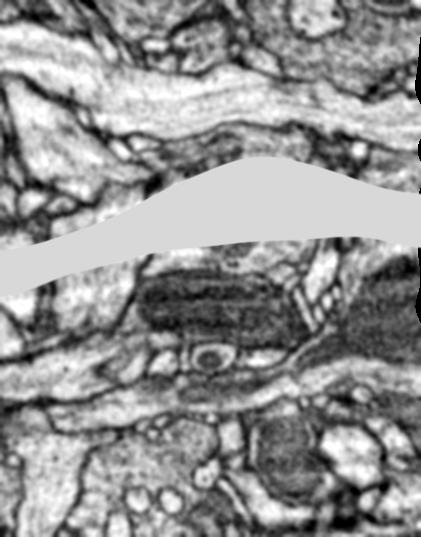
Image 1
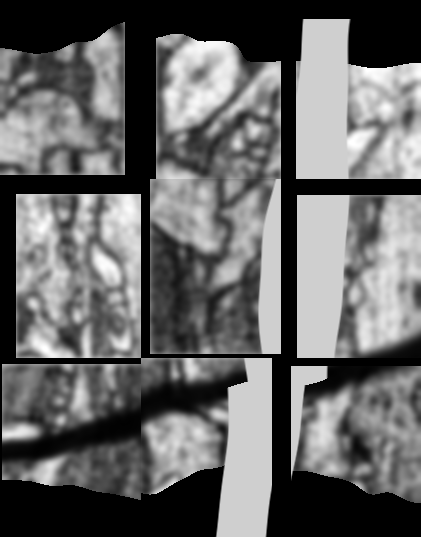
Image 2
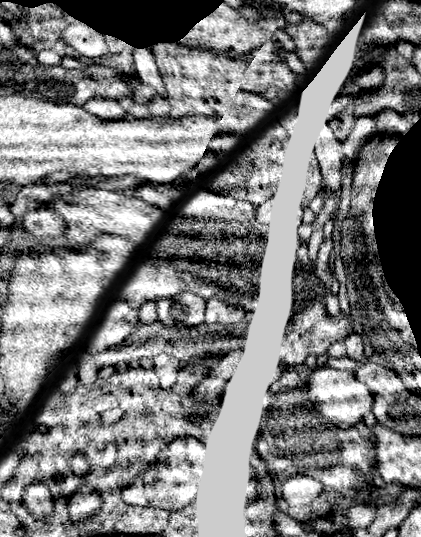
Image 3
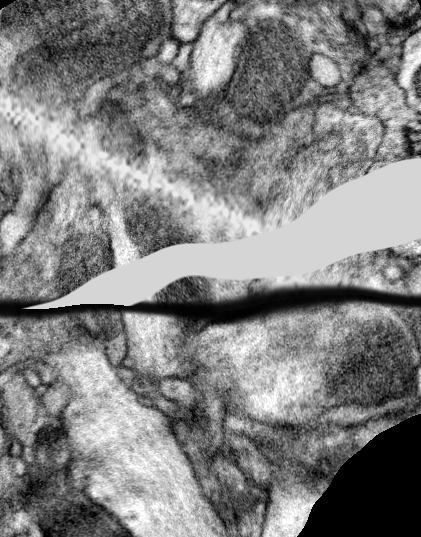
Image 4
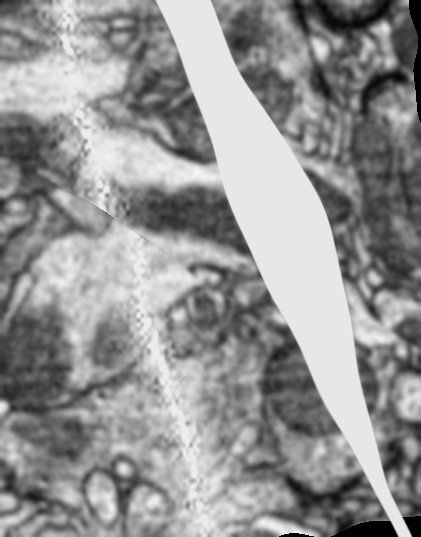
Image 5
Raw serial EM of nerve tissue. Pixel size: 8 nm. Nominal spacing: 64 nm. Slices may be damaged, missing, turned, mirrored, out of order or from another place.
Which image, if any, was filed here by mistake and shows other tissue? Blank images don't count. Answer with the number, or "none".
none

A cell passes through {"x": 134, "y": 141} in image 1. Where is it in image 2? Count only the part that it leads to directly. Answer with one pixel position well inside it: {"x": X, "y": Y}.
{"x": 352, "y": 297}

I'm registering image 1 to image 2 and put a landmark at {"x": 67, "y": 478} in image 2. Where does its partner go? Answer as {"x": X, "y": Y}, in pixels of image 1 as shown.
{"x": 416, "y": 357}

